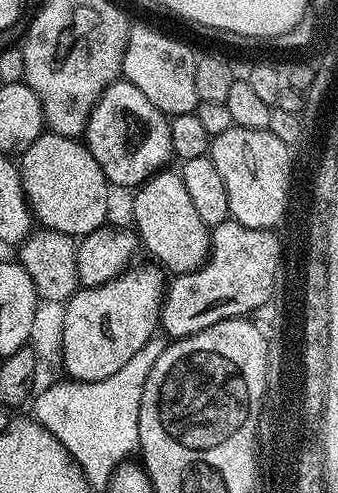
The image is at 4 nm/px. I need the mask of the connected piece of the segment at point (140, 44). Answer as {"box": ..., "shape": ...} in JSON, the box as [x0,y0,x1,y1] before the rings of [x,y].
{"box":[122,23,199,118],"shape":[[[135,23],[128,34],[128,42],[124,50],[124,62],[122,63],[122,76],[156,110],[160,110],[169,118],[194,112],[198,107],[199,99],[196,94],[196,52],[182,40],[173,40],[146,24]]]}

